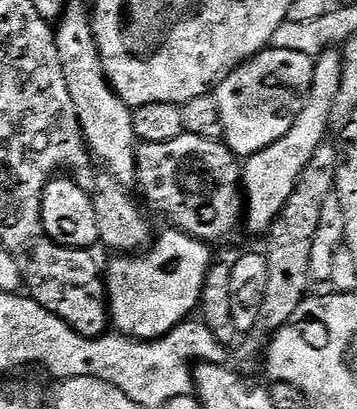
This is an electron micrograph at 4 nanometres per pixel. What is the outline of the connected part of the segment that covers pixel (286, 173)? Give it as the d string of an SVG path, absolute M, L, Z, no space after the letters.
M330 49L314 60L312 85L305 108L299 113L295 125L279 141L275 141L267 149L248 156L243 163L243 203L249 206L249 212L244 212L243 219L249 222L253 231L268 232L277 214L287 205L303 169L311 161L315 149L326 142L327 128L331 107L339 91L341 80L341 55L338 50Z

